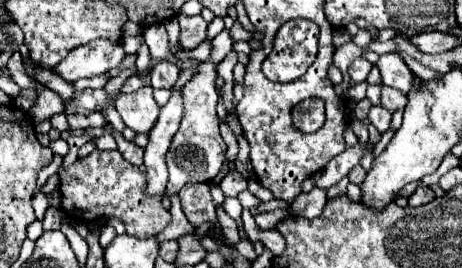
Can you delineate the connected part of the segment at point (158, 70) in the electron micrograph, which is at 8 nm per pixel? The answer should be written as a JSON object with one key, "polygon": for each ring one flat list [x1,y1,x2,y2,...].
{"polygon":[[158,62,150,70,150,84,154,88,168,88,170,90,174,86,174,82,178,80,178,74,180,74,180,70,178,70,176,64]]}

